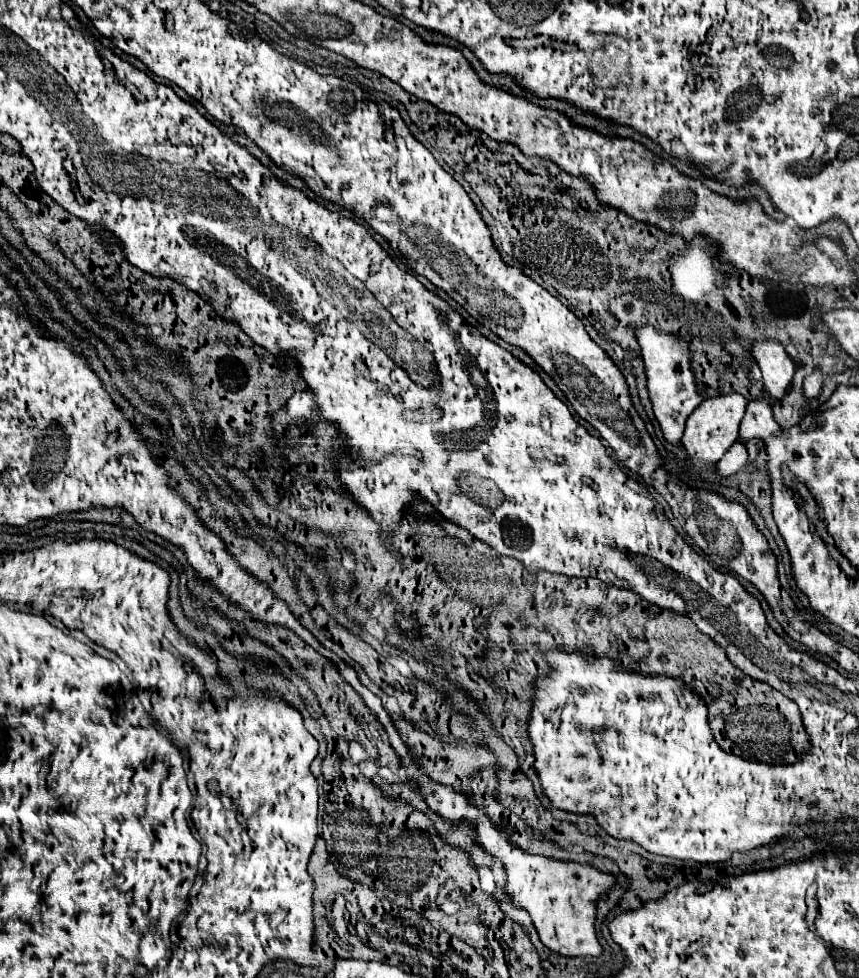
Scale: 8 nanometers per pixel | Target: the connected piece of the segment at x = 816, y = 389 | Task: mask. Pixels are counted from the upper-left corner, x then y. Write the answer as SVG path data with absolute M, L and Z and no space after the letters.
M813 373L805 379L803 389L805 389L805 397L817 397L821 393L821 385L823 385L823 375L821 373Z

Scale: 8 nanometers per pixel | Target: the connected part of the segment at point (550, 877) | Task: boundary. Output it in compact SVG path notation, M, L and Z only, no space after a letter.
M361 683L361 689L363 689L361 691L363 701L379 717L379 721L389 735L389 743L399 753L401 763L407 773L407 779L415 781L421 787L429 807L435 813L441 813L449 823L459 823L461 819L475 823L477 841L485 847L485 851L489 851L493 857L497 857L505 865L507 875L509 875L505 891L511 895L511 899L517 907L523 907L531 913L533 925L537 927L537 933L539 933L543 945L549 947L551 951L567 955L567 957L577 957L577 955L597 957L597 955L601 955L603 949L601 949L597 935L595 935L597 901L613 889L617 875L613 875L609 871L599 871L593 865L581 865L577 861L559 861L559 859L553 859L547 855L531 855L531 853L523 851L521 847L517 847L515 843L511 843L505 827L495 825L479 807L475 807L471 801L471 795L465 795L463 791L455 793L455 789L451 789L447 785L439 785L427 777L401 739L394 722L383 709L381 699L375 693L371 693L363 683Z

